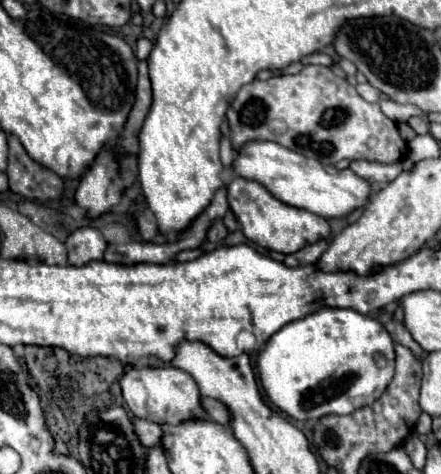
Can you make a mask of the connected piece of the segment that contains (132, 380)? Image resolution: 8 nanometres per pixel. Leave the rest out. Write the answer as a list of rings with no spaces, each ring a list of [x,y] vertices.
[[[142,367],[126,371],[120,377],[120,387],[124,401],[132,415],[154,421],[154,423],[180,423],[184,419],[202,417],[204,411],[200,407],[200,393],[194,379],[176,367]]]

